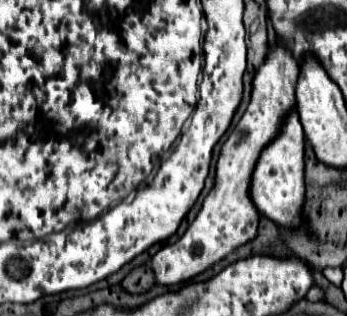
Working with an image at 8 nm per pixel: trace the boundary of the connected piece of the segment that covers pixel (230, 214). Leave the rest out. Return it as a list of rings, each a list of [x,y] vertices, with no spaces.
[[[277,43],[273,51],[267,51],[267,59],[253,79],[251,103],[221,149],[217,161],[217,179],[213,189],[205,197],[201,211],[177,243],[163,247],[153,257],[153,271],[157,283],[175,285],[181,281],[189,281],[191,277],[203,273],[205,269],[225,259],[237,247],[257,237],[259,211],[249,197],[251,173],[265,145],[269,145],[281,133],[281,121],[285,121],[285,117],[295,109],[297,77],[299,65],[293,61],[291,53],[283,49],[281,43]]]

